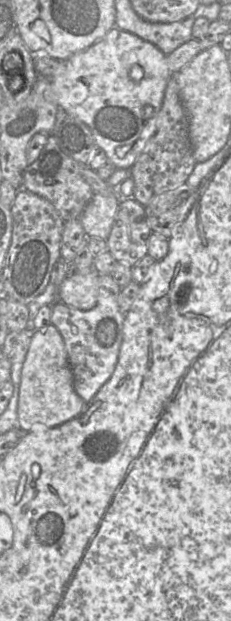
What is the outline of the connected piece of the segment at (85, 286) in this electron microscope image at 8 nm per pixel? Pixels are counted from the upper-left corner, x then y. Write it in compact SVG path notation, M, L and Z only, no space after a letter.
M94 269L66 277L58 287L58 300L80 310L91 310L97 304L99 273Z

